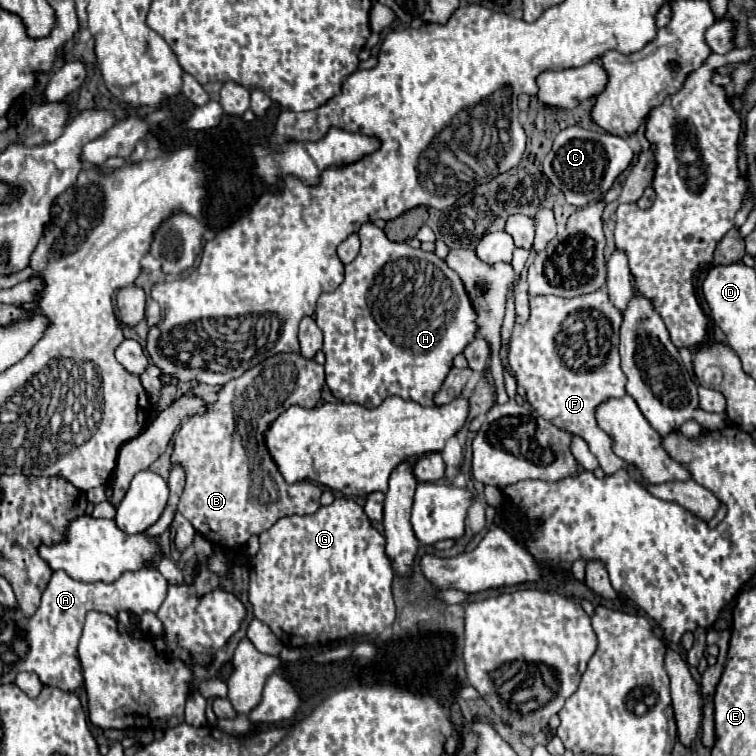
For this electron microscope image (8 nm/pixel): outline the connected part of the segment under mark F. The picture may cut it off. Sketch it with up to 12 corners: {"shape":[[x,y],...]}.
{"shape":[[605,288],[537,296],[509,364],[539,416],[625,462],[595,408],[625,396]]}

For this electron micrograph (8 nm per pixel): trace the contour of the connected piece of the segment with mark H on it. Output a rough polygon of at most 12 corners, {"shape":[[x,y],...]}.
{"shape":[[367,222],[317,300],[341,402],[433,404],[477,336],[461,278]]}

